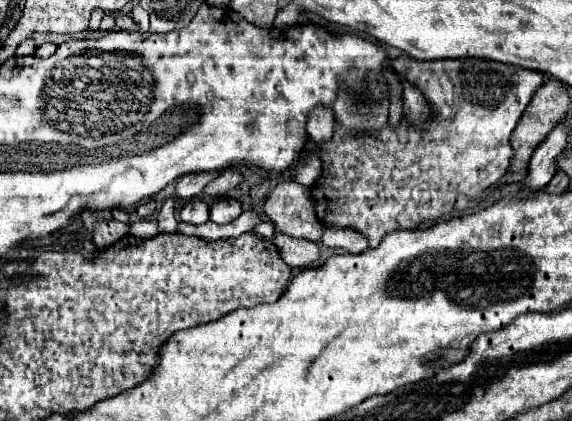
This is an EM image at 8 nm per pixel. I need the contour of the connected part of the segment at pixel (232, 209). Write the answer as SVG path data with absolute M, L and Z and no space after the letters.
M219 200L211 206L211 220L215 224L227 224L235 220L243 212L241 204L237 200Z

